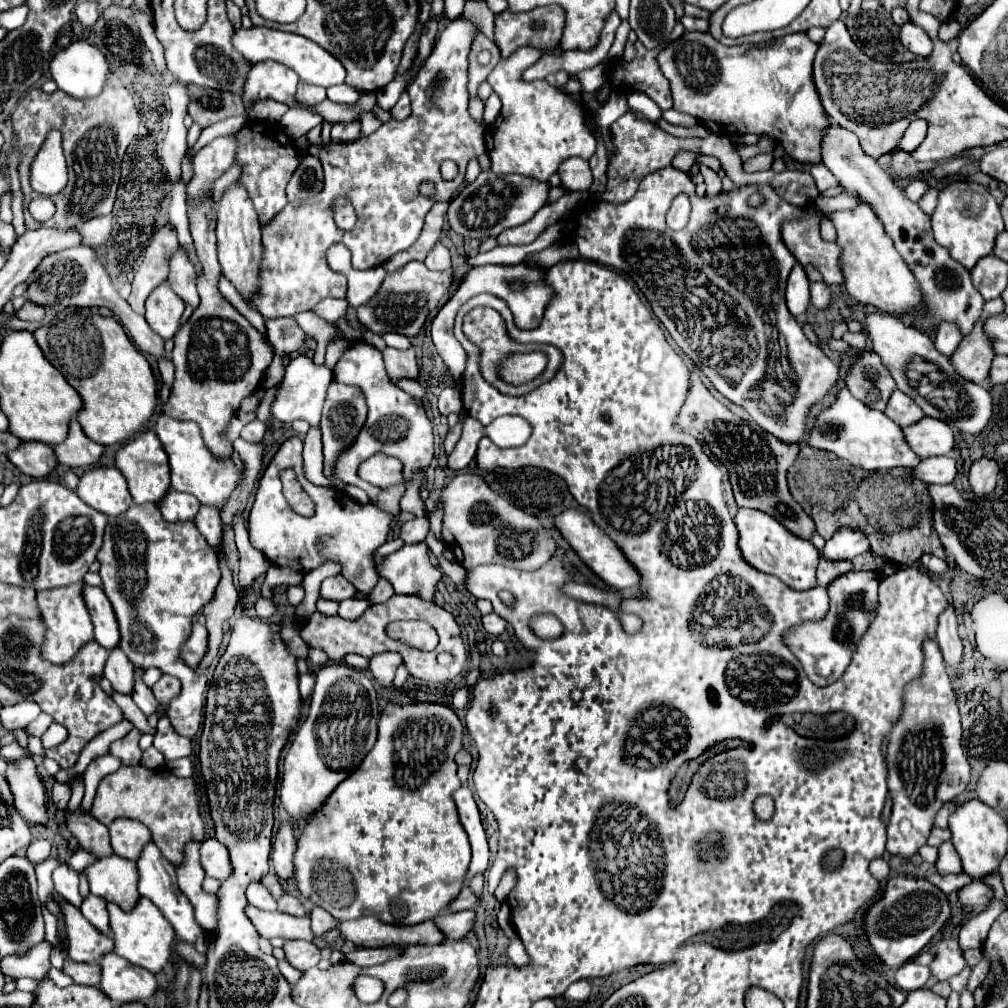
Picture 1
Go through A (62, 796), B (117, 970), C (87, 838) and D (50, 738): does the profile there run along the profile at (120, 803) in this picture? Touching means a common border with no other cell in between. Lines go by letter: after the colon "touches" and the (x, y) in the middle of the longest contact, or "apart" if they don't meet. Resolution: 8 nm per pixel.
A: apart
B: apart
C: touches (97, 819)
D: apart

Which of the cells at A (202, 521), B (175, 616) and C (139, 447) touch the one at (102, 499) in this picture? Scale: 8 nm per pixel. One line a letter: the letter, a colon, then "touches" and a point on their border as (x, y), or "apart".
A: apart
B: touches (120, 514)
C: touches (126, 482)

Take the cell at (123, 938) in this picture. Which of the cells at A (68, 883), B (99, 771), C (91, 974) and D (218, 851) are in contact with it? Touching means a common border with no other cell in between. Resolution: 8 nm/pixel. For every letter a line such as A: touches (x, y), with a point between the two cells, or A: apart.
A: apart
B: apart
C: apart
D: apart

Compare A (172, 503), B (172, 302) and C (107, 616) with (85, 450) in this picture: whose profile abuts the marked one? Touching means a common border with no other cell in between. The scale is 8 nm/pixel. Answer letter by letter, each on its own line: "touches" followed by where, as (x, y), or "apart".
A: apart
B: apart
C: apart

